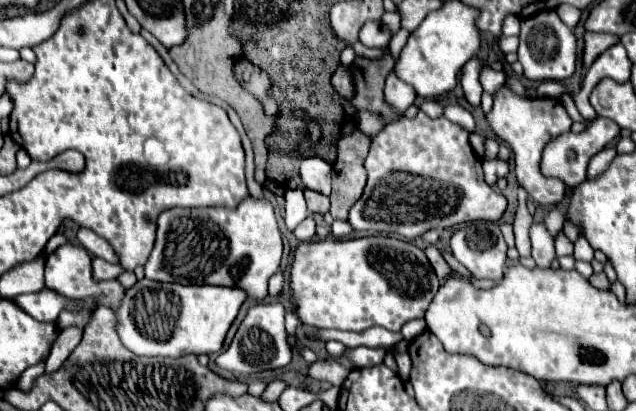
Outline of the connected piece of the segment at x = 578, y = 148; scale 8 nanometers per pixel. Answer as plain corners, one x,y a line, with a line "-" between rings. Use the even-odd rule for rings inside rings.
598,117
596,123
588,125
584,133
564,133
560,137
556,137
554,141
550,141
544,151
542,151
542,161
540,161
540,173
544,177
554,177
560,179
566,187
576,187
580,183
586,181
586,169
590,159
602,151
608,143
612,143
616,137
620,135
620,127
604,117

